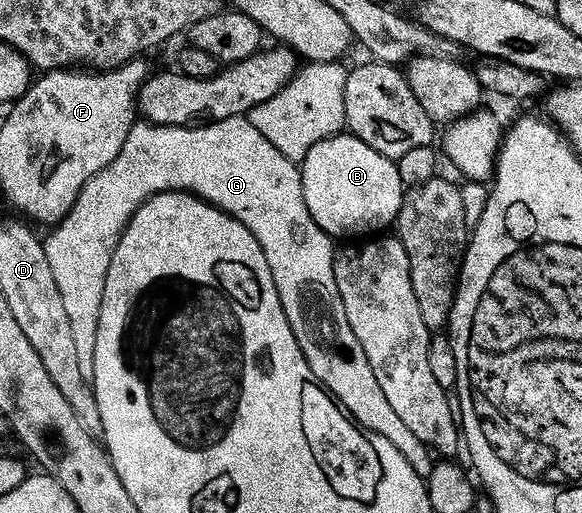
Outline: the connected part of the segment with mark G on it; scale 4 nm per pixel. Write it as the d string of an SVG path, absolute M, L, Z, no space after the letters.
M241 115L222 121L209 121L196 127L155 126L145 120L135 121L116 160L112 160L112 164L108 164L87 180L72 208L51 229L54 231L48 236L45 235L42 247L48 256L52 276L56 279L56 288L60 288L60 296L64 296L64 309L68 311L68 321L76 343L76 364L80 364L80 373L89 379L94 377L98 313L100 300L104 296L104 276L108 272L112 252L138 205L165 190L183 190L195 194L198 198L220 207L234 219L240 220L252 232L264 251L265 260L268 261L276 292L280 296L280 304L284 308L284 316L315 378L343 407L359 406L358 411L352 414L352 418L362 429L371 430L392 440L392 444L396 444L396 448L404 452L421 451L422 442L416 440L416 436L412 436L412 432L404 425L404 420L396 416L392 404L384 400L384 391L376 381L372 364L368 364L368 356L364 356L360 340L356 340L352 328L348 328L348 320L344 316L344 302L336 287L334 272L336 252L334 247L332 248L333 241L331 235L323 232L315 224L311 213L308 212L303 196L301 169L297 163L288 160L282 152L269 144L268 140L253 128L250 120Z

